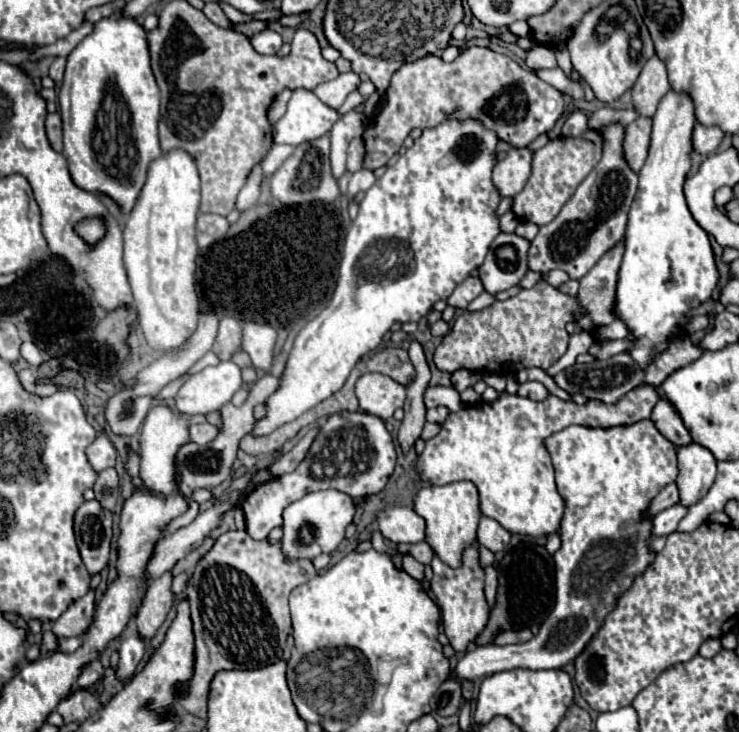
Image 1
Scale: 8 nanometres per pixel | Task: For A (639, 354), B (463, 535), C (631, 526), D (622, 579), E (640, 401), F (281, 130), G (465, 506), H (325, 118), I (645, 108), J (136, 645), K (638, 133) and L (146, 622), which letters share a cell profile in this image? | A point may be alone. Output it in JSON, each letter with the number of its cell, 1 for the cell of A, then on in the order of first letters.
{"A":1,"B":2,"C":3,"D":3,"E":4,"F":5,"G":2,"H":5,"I":6,"J":7,"K":8,"L":9}

